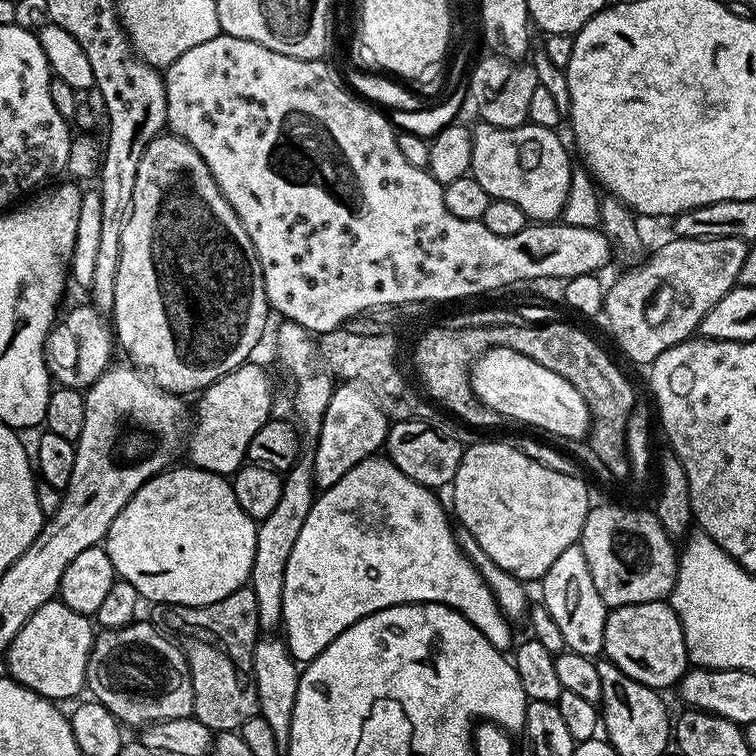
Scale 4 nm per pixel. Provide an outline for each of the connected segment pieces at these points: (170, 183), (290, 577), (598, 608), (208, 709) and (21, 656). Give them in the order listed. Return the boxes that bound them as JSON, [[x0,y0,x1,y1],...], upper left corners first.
[[110,134,270,394],[282,454,513,660],[542,546,609,658],[150,586,260,734],[6,598,94,702]]

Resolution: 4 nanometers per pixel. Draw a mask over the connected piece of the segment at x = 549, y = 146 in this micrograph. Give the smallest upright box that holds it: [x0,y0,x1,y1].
[470,122,574,221]

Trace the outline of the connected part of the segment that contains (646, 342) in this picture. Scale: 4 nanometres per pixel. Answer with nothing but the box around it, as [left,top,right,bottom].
[603,238,750,366]

